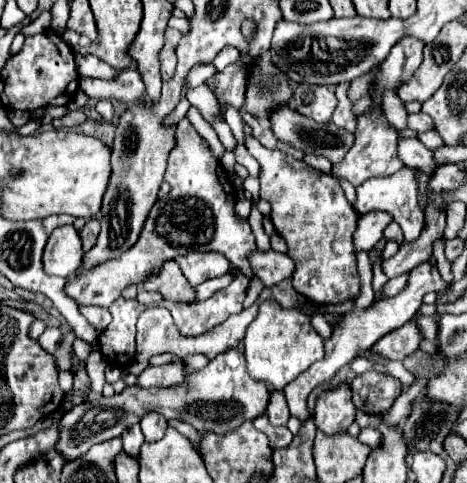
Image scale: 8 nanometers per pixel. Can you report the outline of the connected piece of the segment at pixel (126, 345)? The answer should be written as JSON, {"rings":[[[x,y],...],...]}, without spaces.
{"rings":[[[115,300],[109,306],[109,312],[113,316],[111,324],[105,328],[105,332],[99,336],[99,350],[111,364],[127,366],[133,362],[135,352],[135,322],[139,314],[147,306],[139,304],[137,300]]]}

